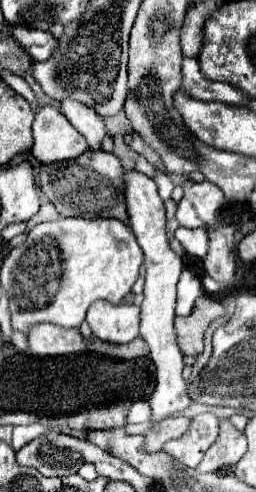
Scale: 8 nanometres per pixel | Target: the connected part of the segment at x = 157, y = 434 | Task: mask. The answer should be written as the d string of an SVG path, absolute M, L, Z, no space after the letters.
M168 417L156 423L146 435L144 435L144 451L156 453L164 447L166 441L180 437L188 429L190 419L188 417Z

